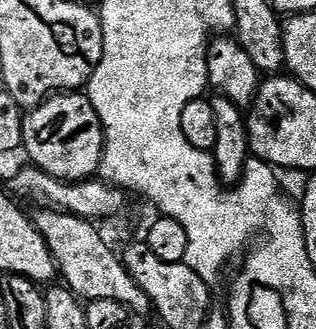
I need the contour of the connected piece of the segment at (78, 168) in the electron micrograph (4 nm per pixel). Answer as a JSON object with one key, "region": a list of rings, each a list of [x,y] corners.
{"region":[[[77,90],[54,94],[44,104],[32,109],[23,122],[23,152],[33,159],[30,160],[32,167],[40,168],[57,180],[80,182],[94,179],[101,171],[101,159],[105,153],[105,131],[88,95]]]}

